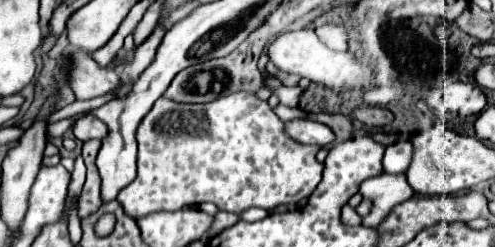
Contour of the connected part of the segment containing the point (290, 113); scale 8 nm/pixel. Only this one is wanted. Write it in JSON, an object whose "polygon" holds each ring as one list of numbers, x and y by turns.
{"polygon":[[278,103,274,109,272,109,274,113,278,113,278,117,286,123,286,121,292,121,294,117,304,117,304,113,300,111,300,109,290,109,290,107,286,107,286,105,282,105,282,103]]}

